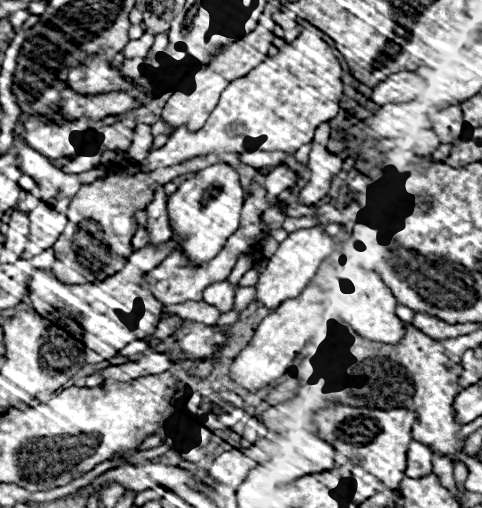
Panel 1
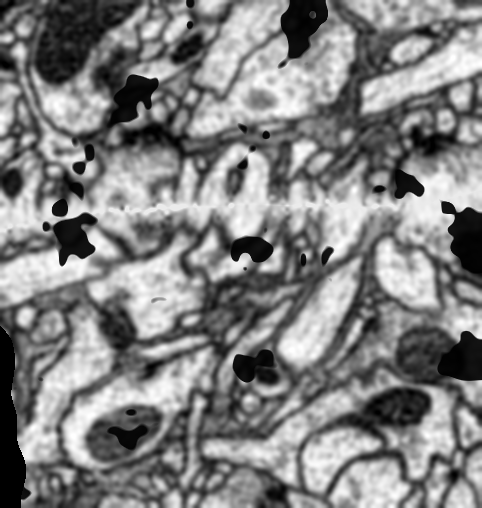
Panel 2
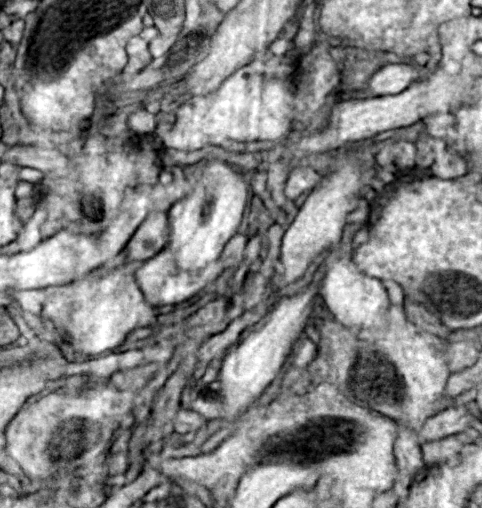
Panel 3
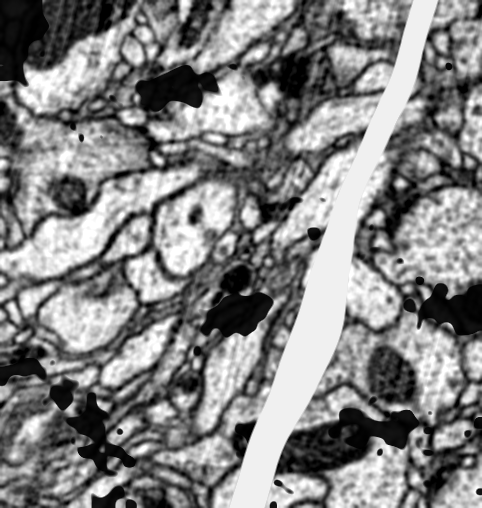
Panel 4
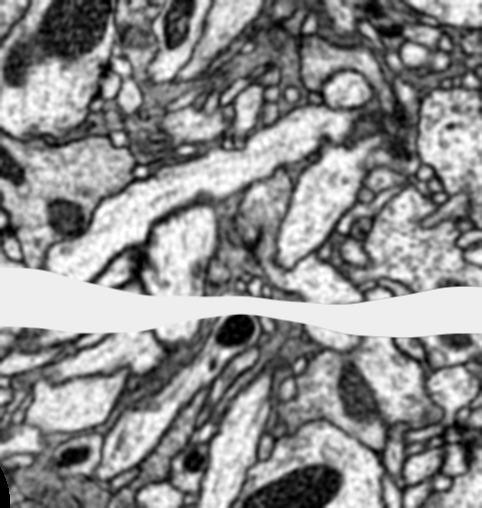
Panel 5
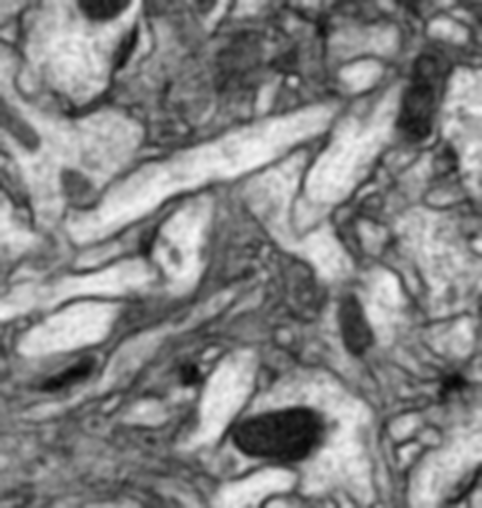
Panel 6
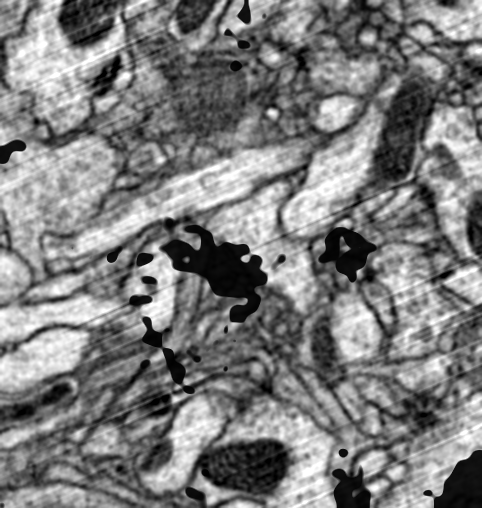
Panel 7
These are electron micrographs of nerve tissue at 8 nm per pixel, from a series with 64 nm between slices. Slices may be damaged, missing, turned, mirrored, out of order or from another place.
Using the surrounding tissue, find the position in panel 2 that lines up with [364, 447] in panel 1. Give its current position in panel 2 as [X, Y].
[418, 426]

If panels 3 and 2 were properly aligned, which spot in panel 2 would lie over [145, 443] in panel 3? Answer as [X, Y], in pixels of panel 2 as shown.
[202, 427]

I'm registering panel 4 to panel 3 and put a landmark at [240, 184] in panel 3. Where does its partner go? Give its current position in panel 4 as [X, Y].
[235, 182]

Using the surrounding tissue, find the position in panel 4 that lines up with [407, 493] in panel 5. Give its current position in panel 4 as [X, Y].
[425, 463]

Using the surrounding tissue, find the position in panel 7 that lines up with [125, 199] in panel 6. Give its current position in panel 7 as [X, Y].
[102, 228]

